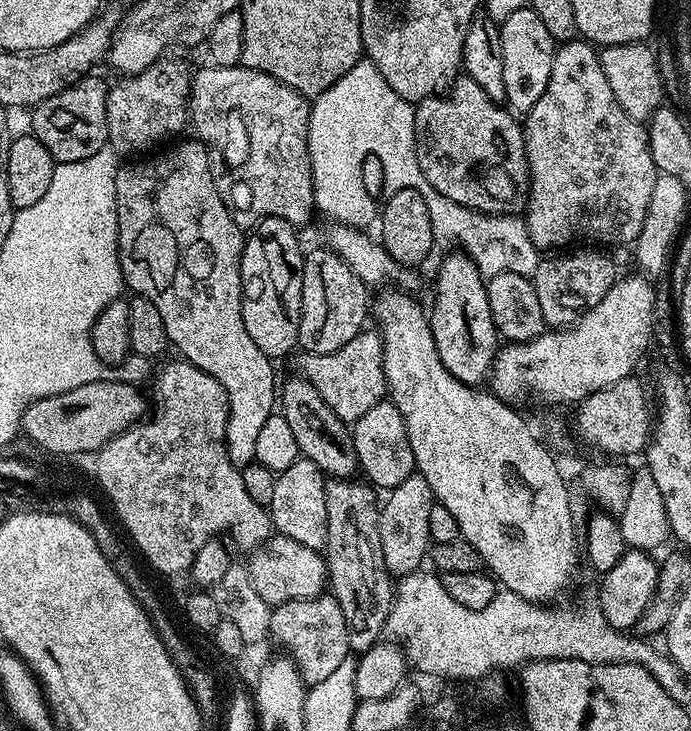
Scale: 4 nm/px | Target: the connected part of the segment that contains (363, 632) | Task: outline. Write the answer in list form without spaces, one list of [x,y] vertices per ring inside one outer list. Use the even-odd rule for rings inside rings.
[[[356,478],[329,479],[324,489],[328,523],[327,587],[331,596],[338,602],[338,606],[342,606],[342,618],[346,618],[349,649],[359,654],[373,648],[385,635],[385,624],[394,597],[394,577],[382,558],[381,505],[378,500],[376,504],[377,489]]]

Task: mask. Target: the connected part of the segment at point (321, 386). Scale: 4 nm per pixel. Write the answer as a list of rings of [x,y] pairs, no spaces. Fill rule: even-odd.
[[[376,330],[360,332],[342,350],[330,354],[314,354],[304,352],[297,358],[299,375],[322,394],[322,402],[338,414],[345,422],[355,422],[370,410],[379,400],[385,399],[388,383],[384,377],[384,346],[380,341],[380,333]]]

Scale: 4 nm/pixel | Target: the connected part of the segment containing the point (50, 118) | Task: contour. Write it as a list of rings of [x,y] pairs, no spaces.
[[[89,74],[80,80],[77,84],[70,84],[68,87],[63,88],[58,94],[54,94],[49,100],[43,100],[41,104],[35,105],[32,116],[32,128],[30,128],[31,135],[38,138],[38,142],[42,142],[42,146],[46,146],[46,150],[50,150],[53,161],[65,164],[66,162],[78,162],[82,158],[90,158],[90,154],[98,154],[98,150],[102,150],[108,144],[108,127],[106,126],[106,98],[108,97],[109,85],[103,84],[99,80],[99,75]]]

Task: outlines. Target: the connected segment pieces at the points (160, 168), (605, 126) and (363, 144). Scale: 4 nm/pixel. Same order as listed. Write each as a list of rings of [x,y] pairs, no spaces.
[[[189,138],[185,144],[180,144],[177,148],[172,148],[169,152],[161,151],[159,154],[161,156],[153,155],[151,158],[144,158],[141,164],[132,164],[136,162],[124,162],[117,167],[116,170],[116,181],[114,182],[114,190],[116,191],[116,217],[118,218],[118,246],[120,247],[120,269],[124,275],[125,285],[129,289],[133,288],[131,291],[137,296],[145,296],[150,302],[154,302],[154,307],[158,309],[158,314],[162,314],[162,322],[166,322],[166,334],[168,335],[169,345],[173,349],[177,348],[179,355],[183,359],[188,360],[194,366],[198,366],[198,370],[206,370],[206,374],[210,374],[210,378],[218,378],[218,382],[222,386],[222,390],[226,390],[228,395],[228,421],[226,422],[226,454],[230,454],[230,462],[234,462],[234,466],[241,470],[247,469],[247,464],[250,465],[255,461],[256,458],[256,447],[258,446],[258,434],[262,431],[262,425],[266,423],[266,418],[270,418],[274,415],[274,409],[278,404],[278,379],[276,380],[276,372],[272,369],[272,364],[274,364],[273,357],[262,354],[262,350],[258,350],[257,344],[253,342],[250,338],[250,333],[246,330],[246,326],[242,322],[242,310],[240,309],[240,303],[242,302],[242,286],[240,285],[240,259],[244,253],[244,241],[246,239],[245,233],[242,231],[241,225],[236,223],[236,219],[232,217],[231,212],[228,211],[228,206],[225,197],[222,195],[221,189],[212,181],[212,176],[214,177],[213,169],[210,167],[210,153],[199,140],[195,138]]]
[[[573,38],[563,41],[557,47],[554,54],[554,62],[550,66],[550,82],[546,86],[546,94],[542,94],[542,98],[538,98],[538,102],[534,102],[534,106],[523,117],[522,127],[524,129],[524,145],[526,146],[526,158],[528,159],[528,178],[530,181],[530,195],[526,205],[526,223],[528,225],[528,232],[530,240],[534,246],[539,250],[545,250],[545,248],[552,248],[548,250],[564,250],[569,246],[579,245],[581,242],[587,242],[592,246],[604,246],[600,244],[628,244],[631,245],[637,238],[638,234],[642,230],[642,222],[646,222],[646,210],[650,206],[650,194],[654,191],[654,182],[658,175],[656,167],[654,166],[654,154],[650,154],[650,142],[648,141],[647,127],[641,121],[630,118],[626,114],[626,110],[622,110],[622,106],[618,106],[618,98],[614,98],[614,90],[610,90],[610,82],[606,82],[606,74],[602,74],[602,62],[600,61],[599,51],[589,41],[583,38]]]
[[[361,58],[354,66],[350,66],[350,70],[346,70],[346,74],[342,74],[342,78],[338,78],[338,82],[334,82],[334,86],[330,86],[330,90],[326,90],[311,101],[308,113],[308,149],[310,150],[310,166],[312,167],[312,189],[317,209],[321,213],[324,211],[329,216],[327,218],[329,221],[349,224],[352,228],[361,230],[371,229],[371,224],[373,227],[378,216],[377,201],[370,194],[366,194],[366,186],[362,186],[362,162],[366,162],[366,158],[372,155],[374,144],[380,144],[380,128],[388,128],[388,108],[399,98],[399,95],[394,94],[390,88],[380,88],[381,78],[382,74],[378,74],[378,66],[374,66],[367,58]]]

